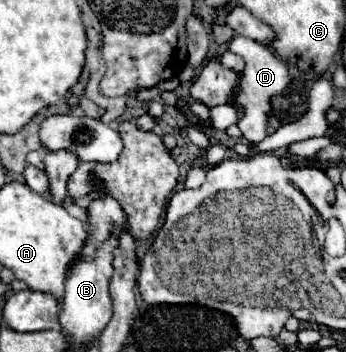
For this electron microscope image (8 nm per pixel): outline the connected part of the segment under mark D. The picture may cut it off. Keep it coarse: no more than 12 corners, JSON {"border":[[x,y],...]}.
{"border":[[236,35],[228,49],[246,63],[232,103],[238,127],[266,137],[272,101],[294,83],[278,55]]}

